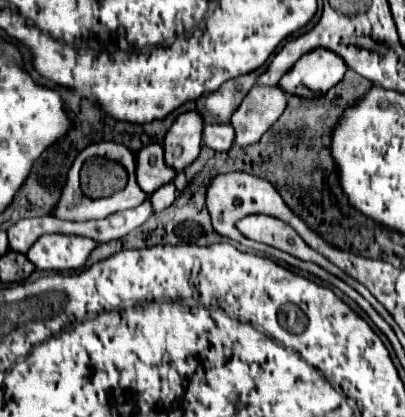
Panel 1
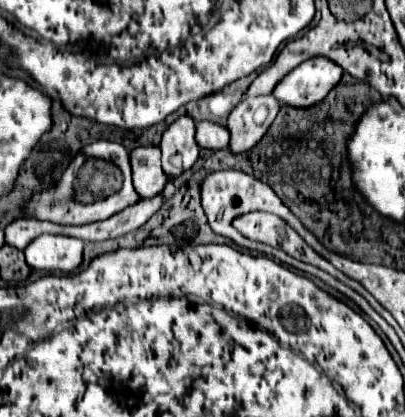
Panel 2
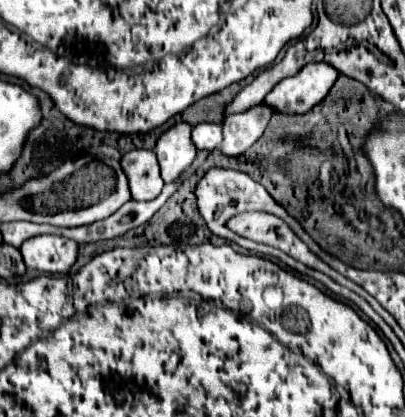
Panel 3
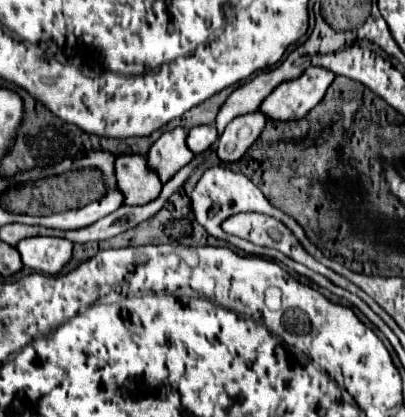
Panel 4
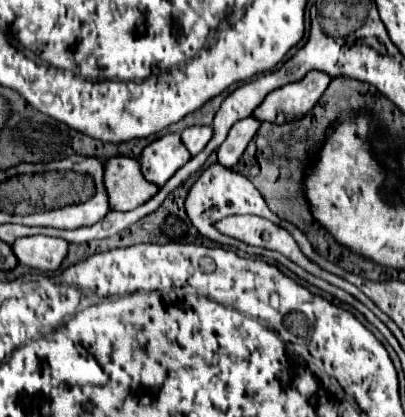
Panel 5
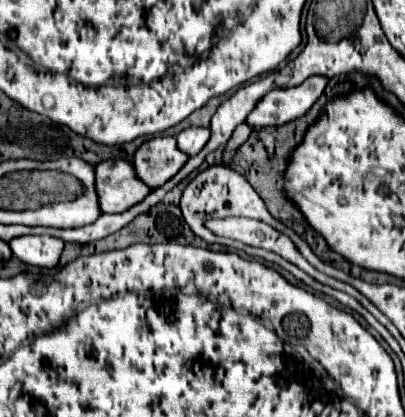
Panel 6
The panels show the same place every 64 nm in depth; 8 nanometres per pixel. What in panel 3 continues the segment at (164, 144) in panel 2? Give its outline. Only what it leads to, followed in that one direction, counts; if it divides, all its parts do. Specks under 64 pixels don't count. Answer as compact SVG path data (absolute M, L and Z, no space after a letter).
M178 122L168 128L156 144L156 154L160 160L160 170L164 182L174 182L196 158L196 146L190 138L192 126L188 122Z

